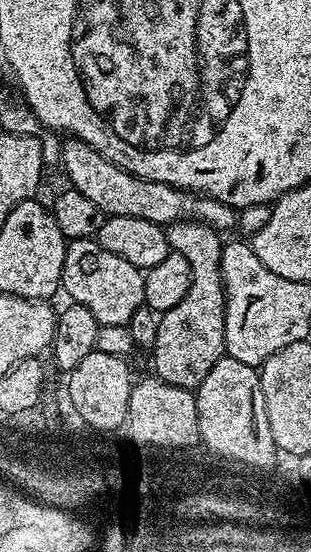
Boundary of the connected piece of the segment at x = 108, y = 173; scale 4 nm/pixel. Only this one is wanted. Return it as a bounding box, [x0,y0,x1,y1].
[61,137,238,233]

